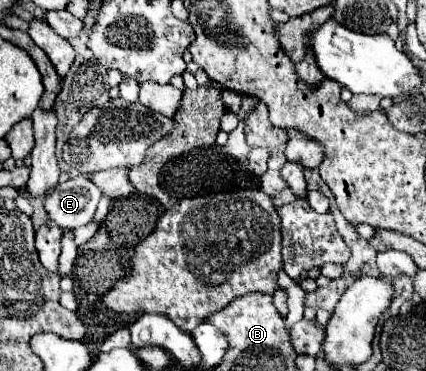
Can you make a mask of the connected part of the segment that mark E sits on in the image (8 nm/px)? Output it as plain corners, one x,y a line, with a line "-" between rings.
84,175
58,183
44,199
44,209
64,229
74,229
90,223
102,193

